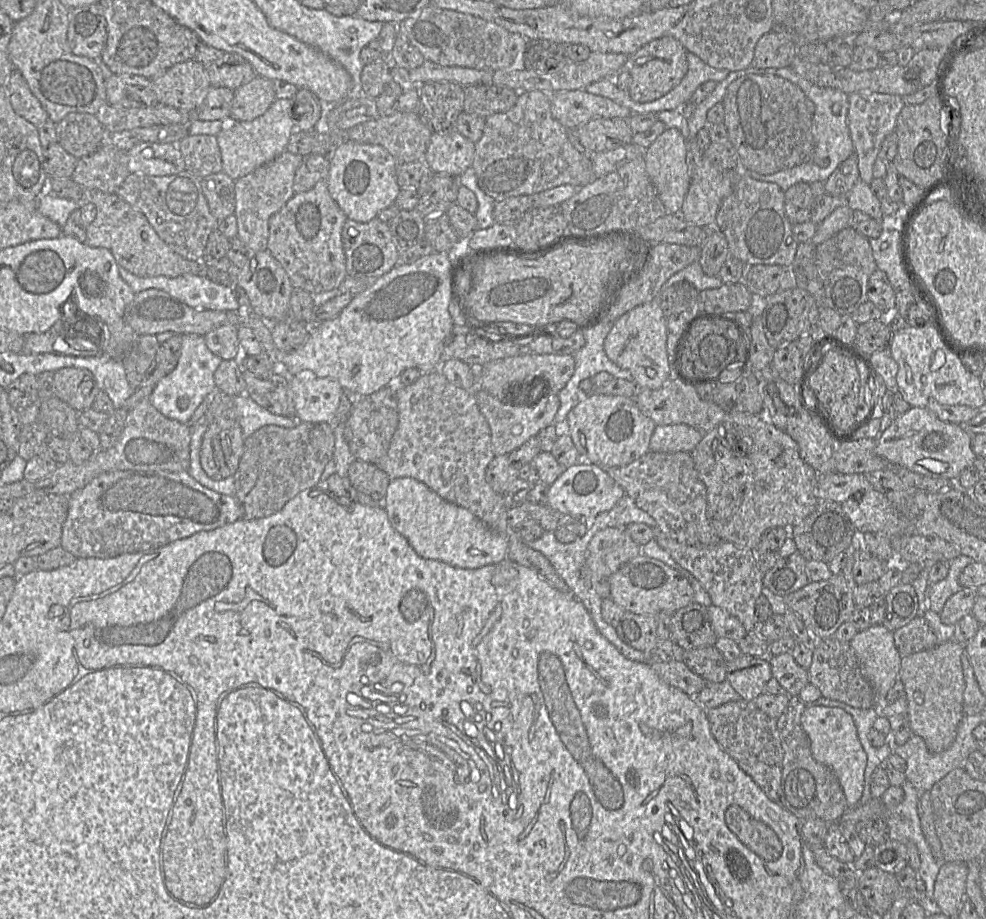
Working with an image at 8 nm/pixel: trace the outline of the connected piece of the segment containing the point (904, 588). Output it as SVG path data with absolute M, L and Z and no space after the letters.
M899 584L885 594L886 613L882 626L895 631L918 615L918 597L911 584Z

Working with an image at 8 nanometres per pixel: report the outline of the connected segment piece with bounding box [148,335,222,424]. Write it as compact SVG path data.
M182 335L181 355L175 369L163 377L148 397L149 402L165 417L178 421L181 424L188 424L193 413L200 406L205 397L216 390L214 373L222 359L214 355L206 345L204 336Z

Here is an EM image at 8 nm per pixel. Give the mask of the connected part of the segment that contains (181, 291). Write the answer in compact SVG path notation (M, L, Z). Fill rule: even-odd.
M121 266L120 277L135 292L157 289L197 310L237 311L240 308L232 287L216 284L205 274L185 274L175 278L138 277Z

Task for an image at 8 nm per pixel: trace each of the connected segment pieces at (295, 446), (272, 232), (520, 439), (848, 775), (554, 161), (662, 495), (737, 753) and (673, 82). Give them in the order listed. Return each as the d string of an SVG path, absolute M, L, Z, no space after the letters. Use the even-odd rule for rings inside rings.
M298 422L293 428L267 425L245 439L243 455L234 474L235 497L243 507L244 519L268 517L280 511L289 500L301 491L320 485L320 477L334 452L333 425L333 422Z
M327 180L311 190L295 193L285 206L269 219L267 249L281 264L294 287L316 295L338 289L347 277L342 230L347 217L331 197Z
M538 387L538 390L530 392L531 394L524 397L528 397L528 400L520 402L523 404L508 404L501 402L483 389L476 389L475 398L479 410L488 422L491 431L494 455L508 455L531 437L536 437L540 430L554 423L560 406L558 395L547 393L545 387Z
M807 706L801 716L801 725L809 738L814 759L829 767L836 775L849 808L857 806L864 790L867 754L858 738L852 716L841 708Z
M540 90L518 93L517 102L509 111L495 113L485 119L483 135L475 143L471 167L475 170L478 186L495 201L519 195L535 195L564 184L582 188L598 179L590 154L575 149L571 143L571 132L552 115L550 94Z
M648 451L626 466L603 469L670 538L693 547L713 546L723 541L707 518L707 491L695 469L691 453Z
M738 700L707 710L710 731L720 747L732 757L774 802L779 802L783 749L777 720L763 713L754 701Z
M672 36L655 39L635 52L629 59L627 69L631 75L628 93L638 103L655 101L677 86L688 70L687 50Z

